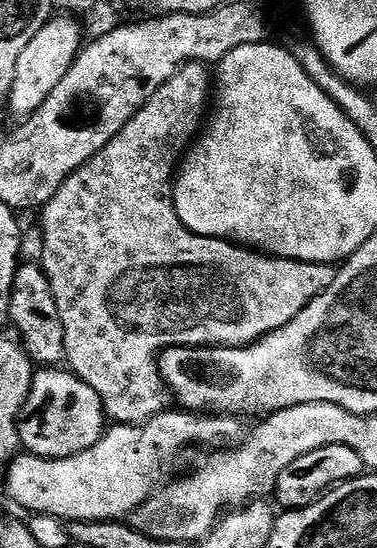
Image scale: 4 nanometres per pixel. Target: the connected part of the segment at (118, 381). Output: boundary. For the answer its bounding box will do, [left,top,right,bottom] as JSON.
[42,63,336,423]

